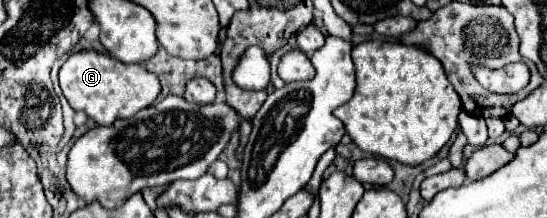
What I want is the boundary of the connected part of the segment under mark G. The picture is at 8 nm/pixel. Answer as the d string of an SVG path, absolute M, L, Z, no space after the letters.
M78 51L60 67L60 89L74 111L84 111L98 125L110 127L116 119L128 119L152 105L160 93L160 81L144 65L124 65L98 51Z

